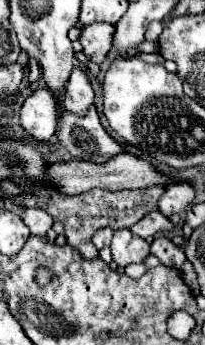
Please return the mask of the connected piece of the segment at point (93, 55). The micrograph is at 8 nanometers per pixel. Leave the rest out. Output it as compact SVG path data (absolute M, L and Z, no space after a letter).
M95 23L95 25L85 25L81 29L81 45L83 53L87 55L89 61L101 65L111 49L113 41L113 25L109 23Z

